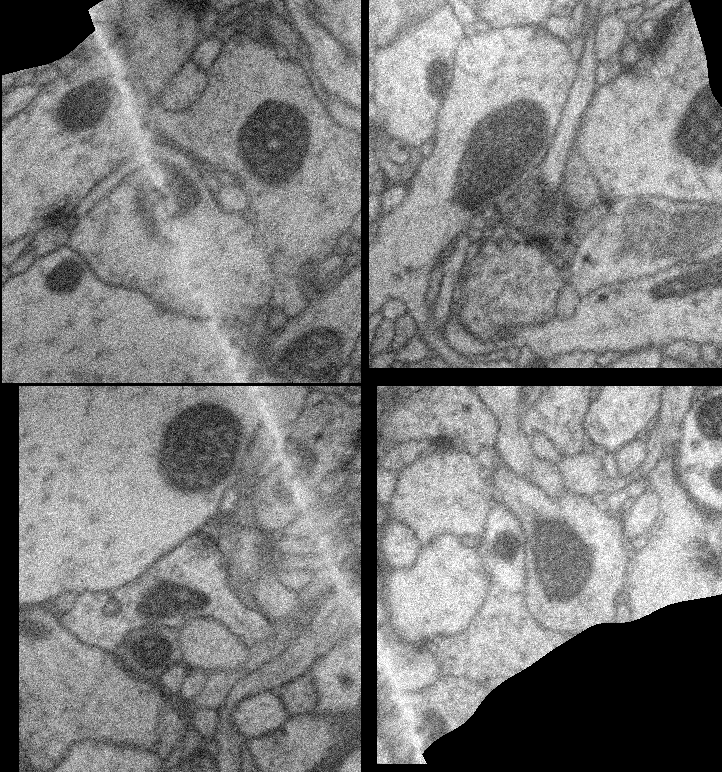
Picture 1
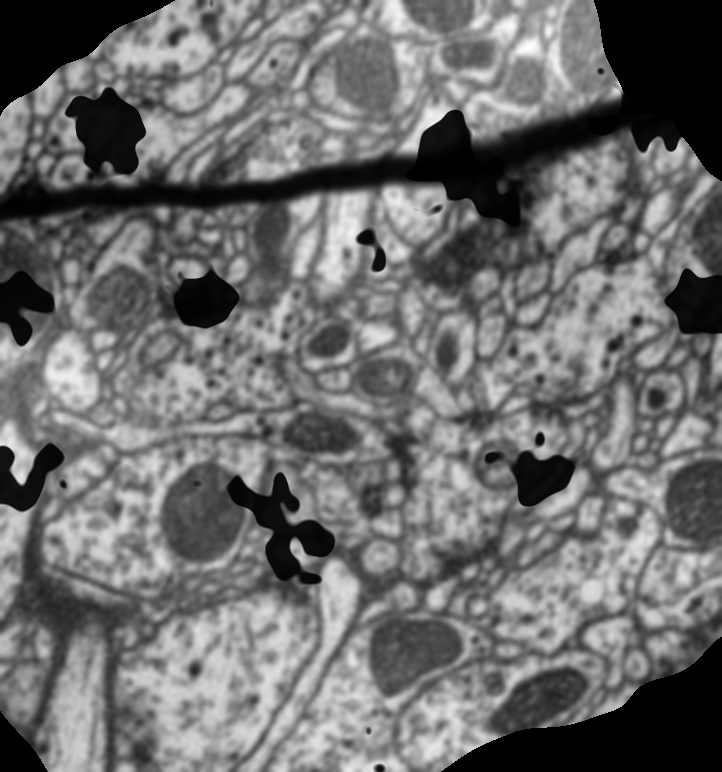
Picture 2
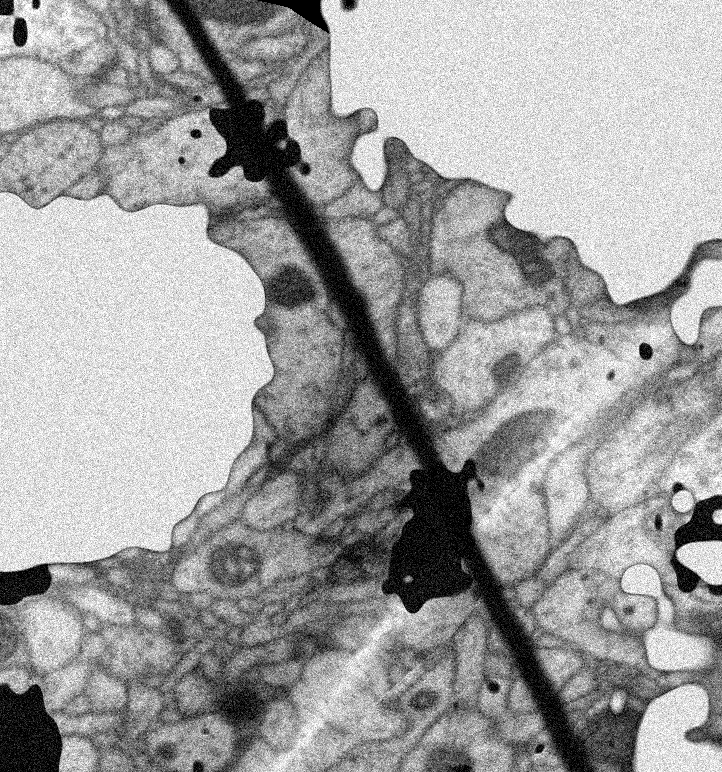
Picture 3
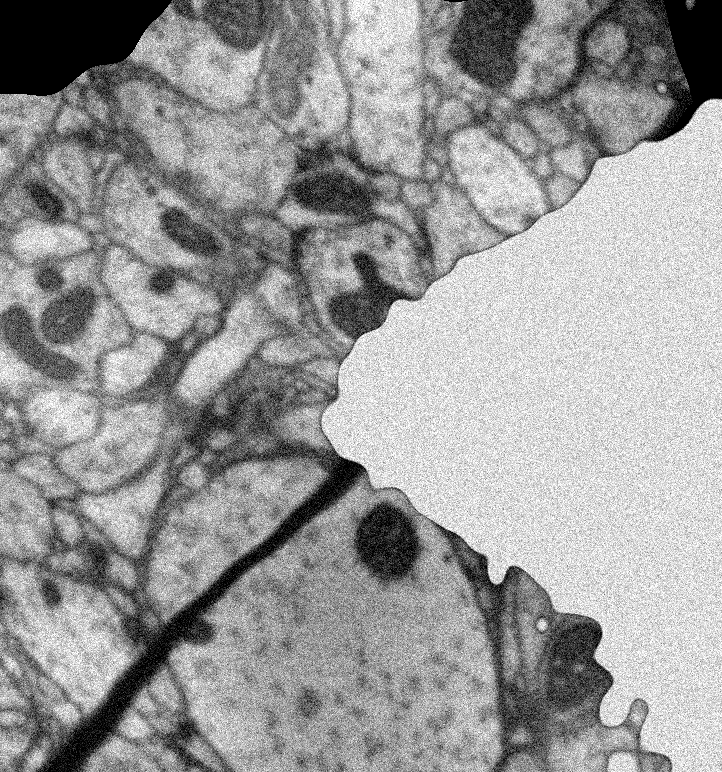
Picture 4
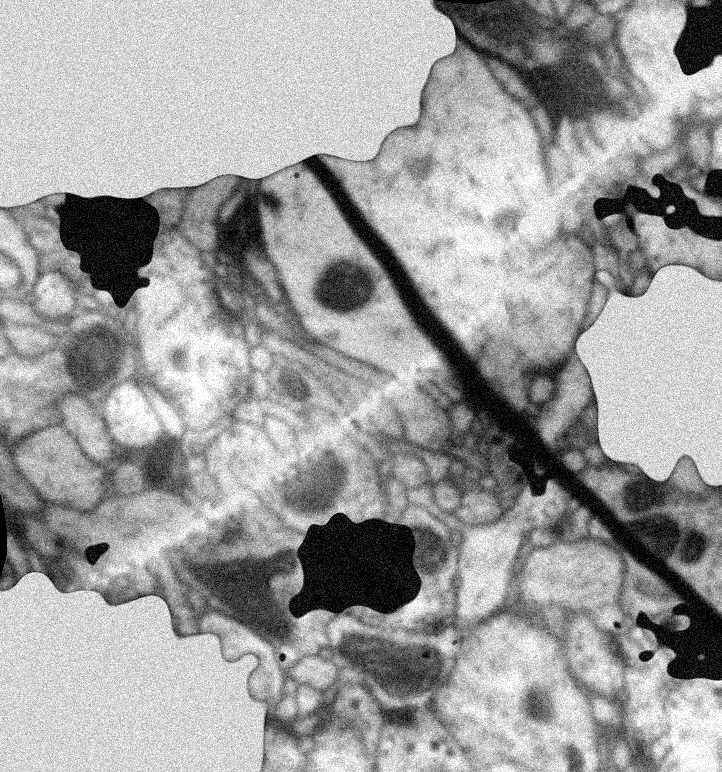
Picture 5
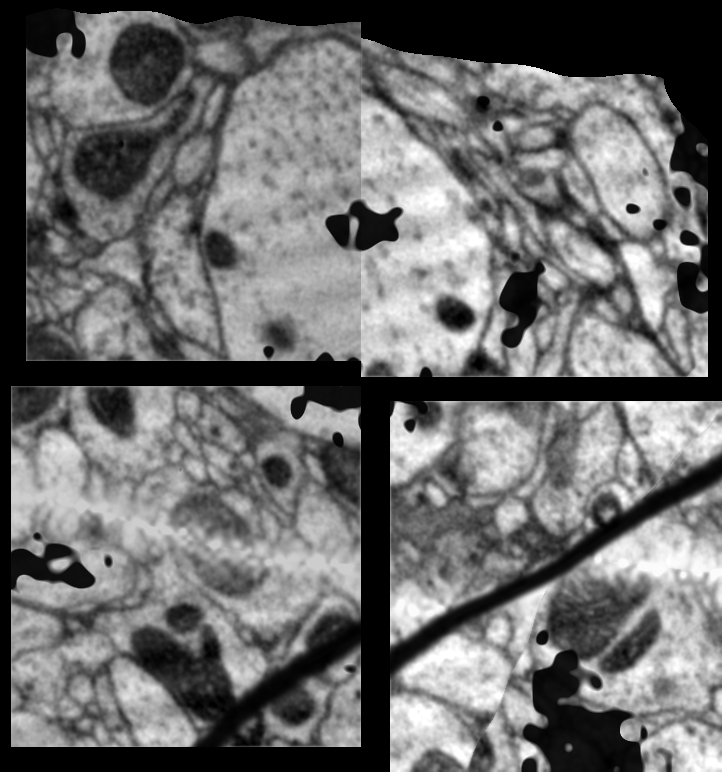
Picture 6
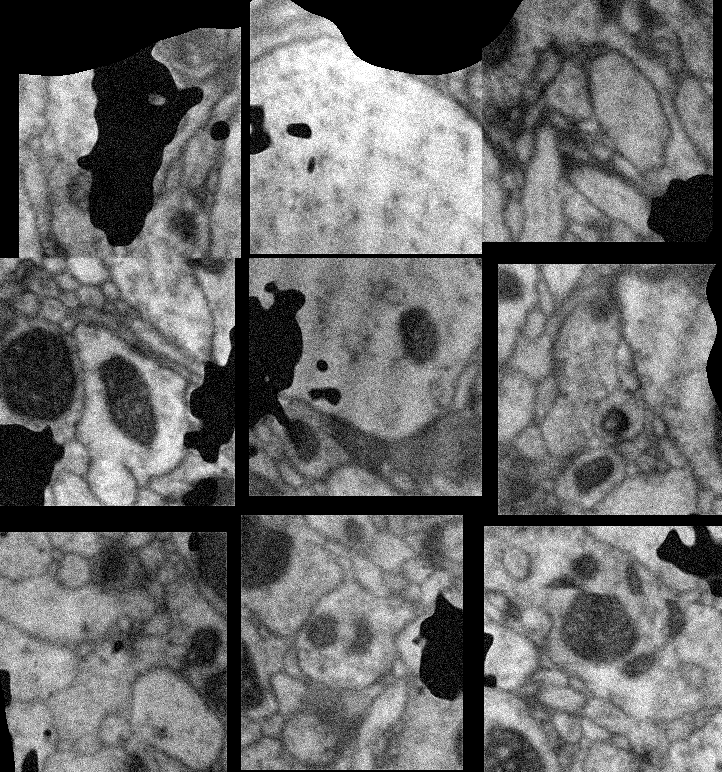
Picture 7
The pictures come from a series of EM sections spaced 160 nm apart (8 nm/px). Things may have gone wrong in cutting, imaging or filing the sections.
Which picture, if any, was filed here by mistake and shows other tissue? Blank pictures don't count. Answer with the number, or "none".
2

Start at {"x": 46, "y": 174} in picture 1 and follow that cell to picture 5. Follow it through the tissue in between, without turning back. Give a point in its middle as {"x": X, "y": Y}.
{"x": 697, "y": 247}

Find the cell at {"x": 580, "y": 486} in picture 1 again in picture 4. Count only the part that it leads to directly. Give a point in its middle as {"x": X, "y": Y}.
{"x": 564, "y": 195}

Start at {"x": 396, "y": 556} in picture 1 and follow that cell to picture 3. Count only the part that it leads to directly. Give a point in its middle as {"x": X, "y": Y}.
{"x": 278, "y": 722}

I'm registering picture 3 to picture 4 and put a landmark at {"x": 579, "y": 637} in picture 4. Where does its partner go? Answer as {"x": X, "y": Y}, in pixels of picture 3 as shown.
{"x": 5, "y": 634}

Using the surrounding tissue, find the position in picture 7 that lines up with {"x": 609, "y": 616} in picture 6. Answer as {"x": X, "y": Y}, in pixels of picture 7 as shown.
{"x": 637, "y": 618}

